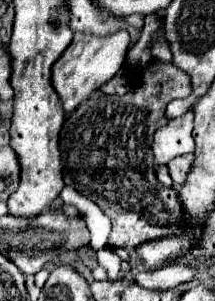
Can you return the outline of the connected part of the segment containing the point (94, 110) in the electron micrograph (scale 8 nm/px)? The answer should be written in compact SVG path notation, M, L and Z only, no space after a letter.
M153 63L143 73L143 83L131 89L127 95L97 95L83 101L67 119L61 131L61 165L65 185L73 187L81 195L89 197L93 203L101 207L101 211L111 219L113 229L109 235L109 243L115 247L125 247L131 255L131 265L139 265L133 247L143 243L145 239L159 239L161 235L173 235L177 231L177 223L181 223L181 203L177 203L177 191L165 189L155 177L153 163L153 135L155 131L167 123L165 107L171 99L189 97L191 95L191 79L185 71L161 63Z

